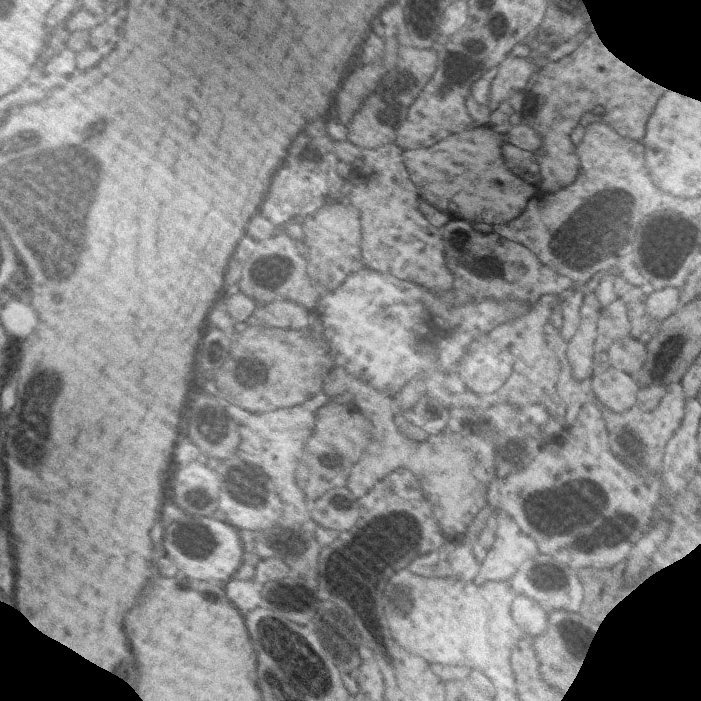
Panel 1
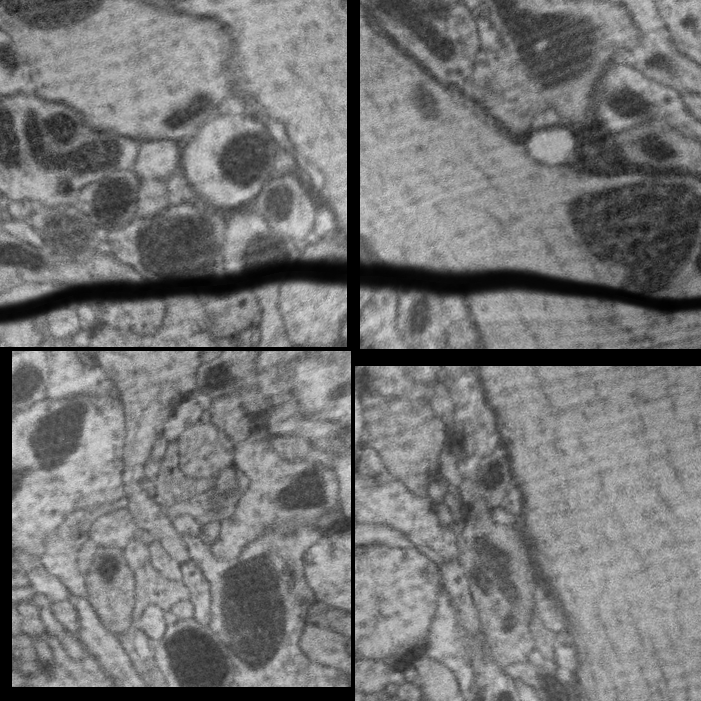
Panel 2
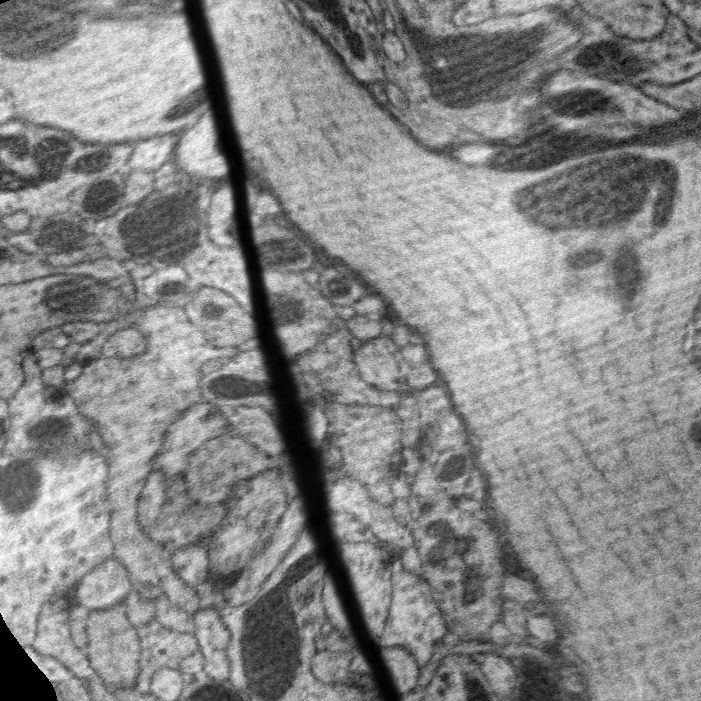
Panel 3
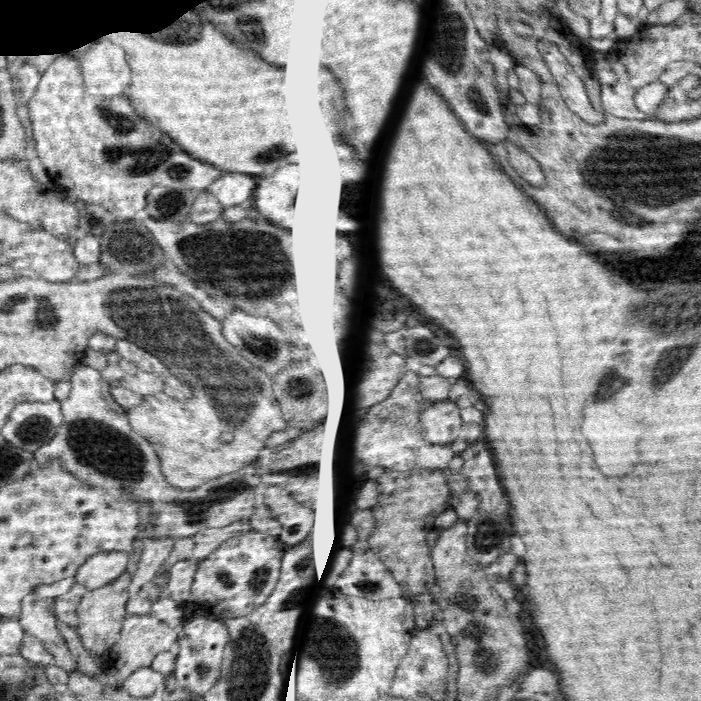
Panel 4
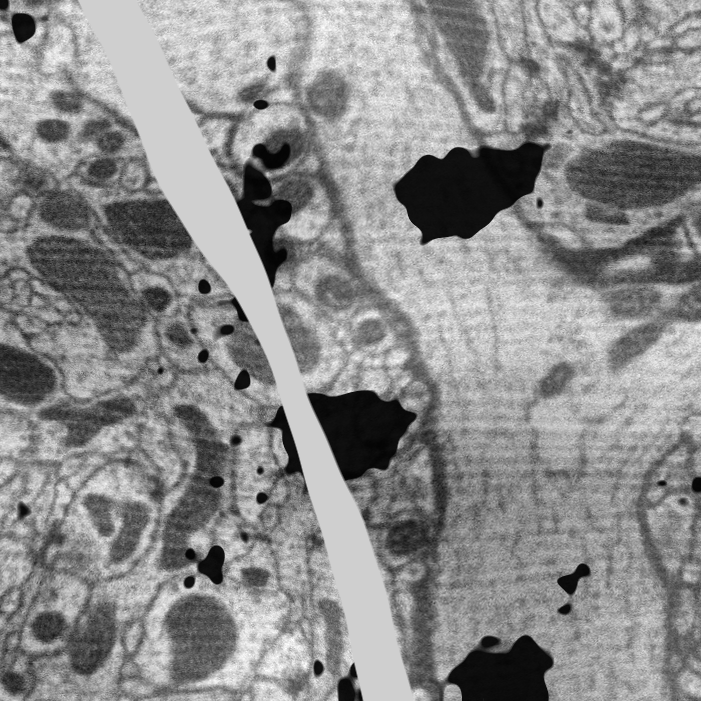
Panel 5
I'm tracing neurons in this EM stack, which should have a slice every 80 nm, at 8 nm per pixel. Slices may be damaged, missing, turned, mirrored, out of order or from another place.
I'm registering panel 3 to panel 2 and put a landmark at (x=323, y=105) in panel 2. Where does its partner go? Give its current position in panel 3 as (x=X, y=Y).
(x=265, y=94)

